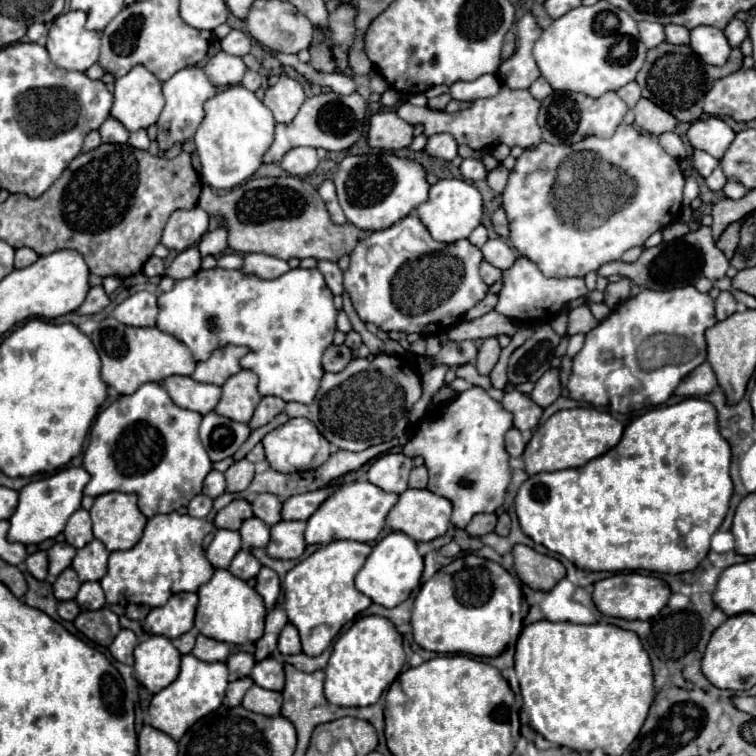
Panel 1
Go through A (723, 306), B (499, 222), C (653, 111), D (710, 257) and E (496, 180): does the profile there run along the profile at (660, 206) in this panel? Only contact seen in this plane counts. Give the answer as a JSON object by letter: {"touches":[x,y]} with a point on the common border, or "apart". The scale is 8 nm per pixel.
{"A":"apart","B":{"touches":[507,221]},"C":{"touches":[645,130]},"D":{"touches":[607,263]},"E":{"touches":[505,184]}}

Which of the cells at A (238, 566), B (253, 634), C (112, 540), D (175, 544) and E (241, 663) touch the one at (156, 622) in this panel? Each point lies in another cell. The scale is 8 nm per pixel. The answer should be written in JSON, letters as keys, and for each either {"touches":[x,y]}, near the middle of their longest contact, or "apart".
{"A":"apart","B":{"touches":[196,609]},"C":"apart","D":{"touches":[172,595]},"E":"apart"}

